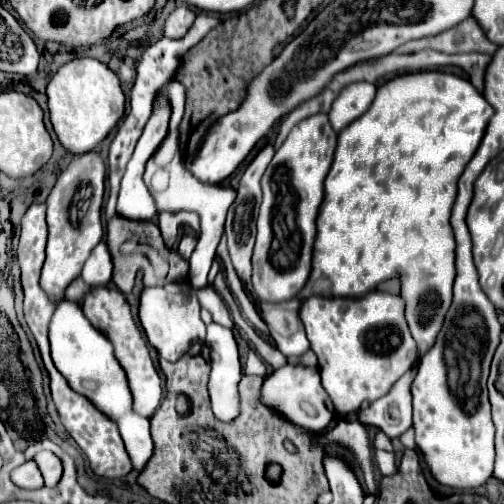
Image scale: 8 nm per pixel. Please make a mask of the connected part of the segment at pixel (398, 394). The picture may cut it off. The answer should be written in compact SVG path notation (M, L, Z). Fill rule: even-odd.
M416 368L408 370L396 386L372 402L366 410L360 410L358 420L364 426L374 426L382 430L388 438L398 438L412 426L412 380L416 376Z

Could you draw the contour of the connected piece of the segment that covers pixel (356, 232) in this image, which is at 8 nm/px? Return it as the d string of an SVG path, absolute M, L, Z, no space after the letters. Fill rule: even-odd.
M416 72L416 74L404 74L404 76L396 76L390 82L386 82L384 86L378 88L378 94L368 110L368 114L362 114L360 120L352 122L352 126L348 126L348 130L342 130L338 134L338 146L336 146L336 158L332 164L332 172L328 174L328 192L324 196L324 208L320 208L320 218L318 218L318 236L316 236L316 246L314 246L314 268L310 274L308 284L304 286L302 294L298 294L294 300L278 304L278 308L290 310L294 314L298 314L298 308L302 304L304 298L310 296L364 296L366 292L374 290L380 280L388 280L388 278L400 278L402 282L402 298L406 298L406 320L410 326L410 332L418 344L418 354L424 356L436 340L436 334L440 332L440 326L444 322L444 314L450 308L452 302L452 282L454 282L454 232L450 226L450 214L452 214L452 206L456 200L456 190L458 190L458 178L464 172L466 164L472 160L472 156L476 154L490 118L494 116L494 108L492 104L484 98L484 94L480 90L476 90L470 80L458 78L454 74L444 74L444 72Z

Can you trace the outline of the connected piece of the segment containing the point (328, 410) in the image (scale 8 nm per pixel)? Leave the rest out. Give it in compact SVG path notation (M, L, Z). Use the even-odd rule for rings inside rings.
M286 364L284 368L266 376L260 390L260 404L282 414L284 418L288 418L298 426L304 426L310 432L326 428L328 422L334 418L334 406L320 384L318 368L308 368L300 364Z

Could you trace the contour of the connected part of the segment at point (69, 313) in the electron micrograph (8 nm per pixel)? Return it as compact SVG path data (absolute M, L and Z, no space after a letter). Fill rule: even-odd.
M60 302L52 320L50 320L50 348L54 366L68 380L70 388L82 396L86 396L102 414L118 424L120 436L128 454L132 456L132 466L142 470L148 458L152 456L152 438L150 438L150 422L146 416L134 412L134 398L128 386L128 378L124 368L114 356L112 342L96 330L88 318L82 314L80 304L76 302Z

